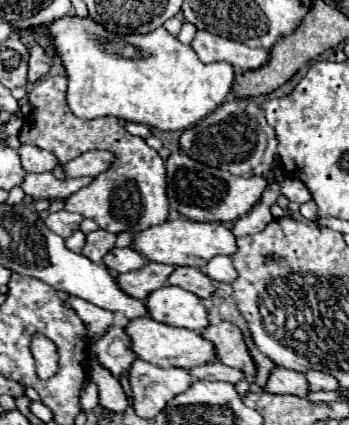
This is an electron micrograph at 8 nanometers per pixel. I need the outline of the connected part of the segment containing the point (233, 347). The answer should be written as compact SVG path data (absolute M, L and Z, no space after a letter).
M221 321L217 325L205 327L201 331L201 335L215 345L217 359L221 363L225 363L229 367L235 367L235 369L241 369L245 373L247 379L237 383L235 389L237 389L239 395L247 395L251 391L251 383L255 379L257 367L255 367L255 361L249 355L249 349L247 349L247 345L243 341L241 329L237 325L233 325L233 323Z

